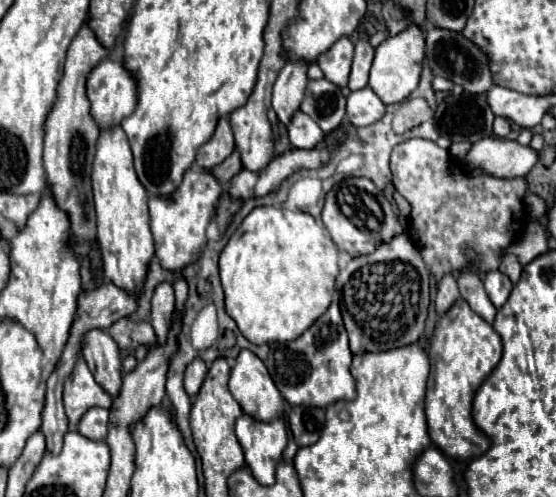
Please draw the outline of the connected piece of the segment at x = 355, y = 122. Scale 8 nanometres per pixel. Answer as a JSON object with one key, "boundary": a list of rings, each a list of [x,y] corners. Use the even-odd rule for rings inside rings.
{"boundary":[[[369,87],[353,91],[347,97],[347,115],[345,115],[345,121],[351,123],[353,127],[371,125],[377,119],[381,119],[383,113],[385,113],[385,105],[381,103],[381,99]]]}

